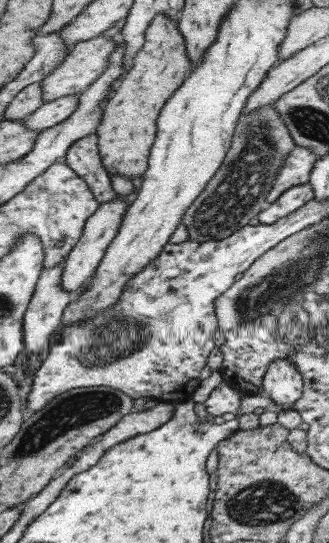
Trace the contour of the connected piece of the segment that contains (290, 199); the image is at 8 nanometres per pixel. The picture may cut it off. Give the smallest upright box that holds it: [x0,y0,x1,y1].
[257,184,313,224]

